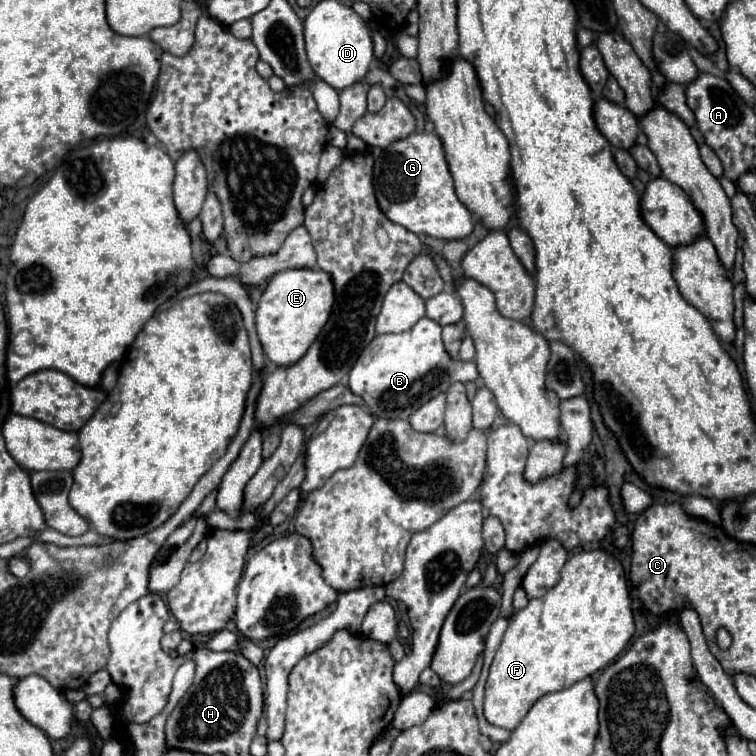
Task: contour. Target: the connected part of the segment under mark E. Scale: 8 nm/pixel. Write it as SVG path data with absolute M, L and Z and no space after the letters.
M289 269L273 275L259 295L255 327L265 357L277 367L297 363L329 319L333 307L333 281L319 269Z

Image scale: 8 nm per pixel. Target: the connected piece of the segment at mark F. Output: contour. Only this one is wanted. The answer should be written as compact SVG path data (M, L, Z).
M601 549L583 551L569 557L561 571L561 581L543 599L531 599L525 609L517 611L503 635L485 683L483 715L487 723L513 731L539 697L551 691L567 689L609 665L627 647L633 633L633 609L619 559Z

